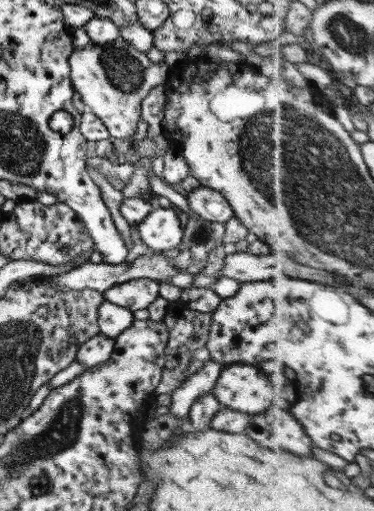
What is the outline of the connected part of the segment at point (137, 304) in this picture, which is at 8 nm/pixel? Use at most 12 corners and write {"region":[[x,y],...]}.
{"region":[[156,280],[112,286],[103,297],[133,313],[159,296]]}

